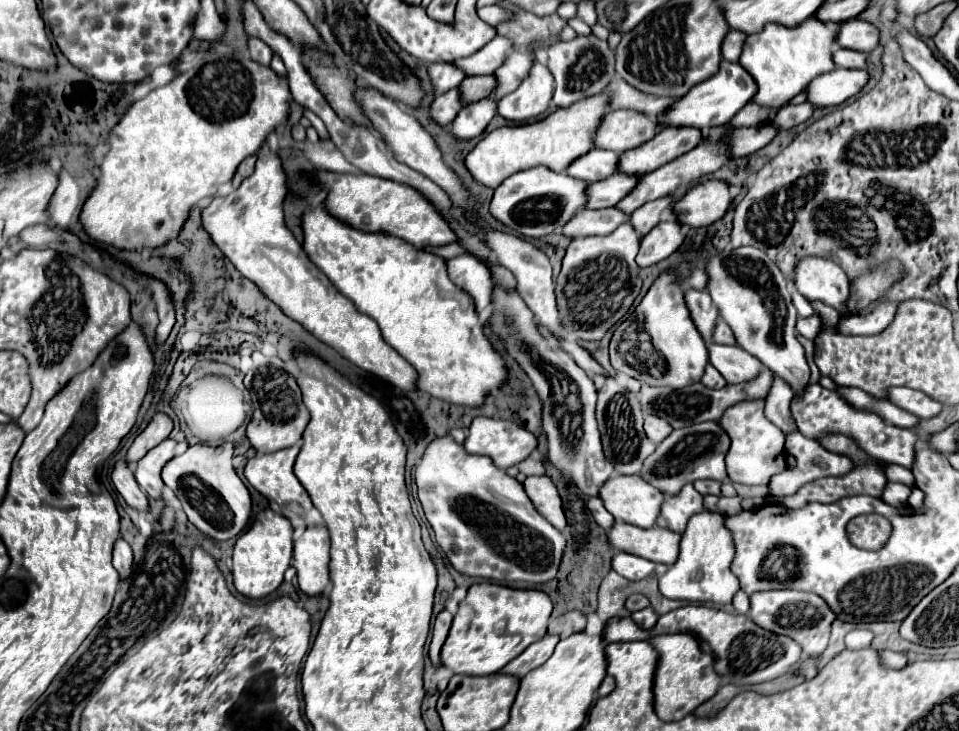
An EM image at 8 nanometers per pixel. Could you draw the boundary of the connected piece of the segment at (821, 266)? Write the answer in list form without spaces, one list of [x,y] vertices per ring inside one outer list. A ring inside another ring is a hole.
[[[825,257],[801,259],[801,263],[797,263],[797,271],[793,273],[793,283],[795,289],[809,301],[823,301],[839,313],[849,315],[845,307],[849,279],[835,261]]]

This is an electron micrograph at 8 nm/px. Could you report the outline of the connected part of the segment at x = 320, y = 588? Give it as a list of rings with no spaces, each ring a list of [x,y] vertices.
[[[307,527],[301,539],[295,543],[293,551],[293,567],[297,569],[297,583],[299,589],[307,597],[319,597],[325,593],[329,585],[329,531],[327,527]]]

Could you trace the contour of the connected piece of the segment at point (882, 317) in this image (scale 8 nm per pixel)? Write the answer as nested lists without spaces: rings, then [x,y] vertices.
[[[883,301],[873,313],[869,315],[853,315],[841,319],[837,329],[845,335],[877,335],[895,319],[899,303],[897,301]]]

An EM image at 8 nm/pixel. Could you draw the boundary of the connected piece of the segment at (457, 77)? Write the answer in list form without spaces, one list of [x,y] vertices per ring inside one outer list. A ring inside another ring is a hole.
[[[433,63],[429,67],[429,75],[439,93],[459,87],[461,81],[465,79],[465,73],[457,71],[457,67],[453,67],[453,63]]]

